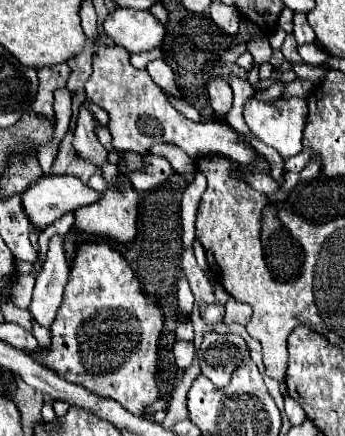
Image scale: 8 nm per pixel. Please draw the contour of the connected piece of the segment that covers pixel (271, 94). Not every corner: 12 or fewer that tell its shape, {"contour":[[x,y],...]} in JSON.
{"contour":[[277,82],[265,92],[257,92],[259,100],[277,100],[287,82]]}

